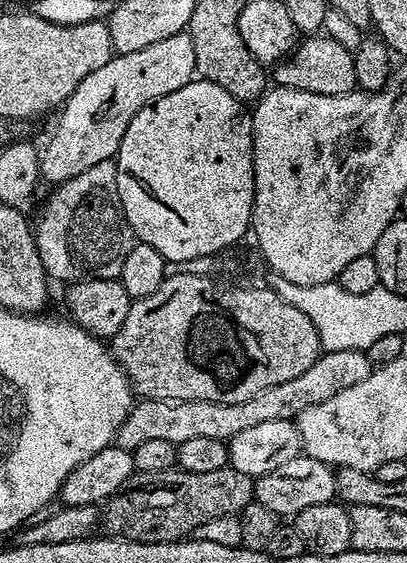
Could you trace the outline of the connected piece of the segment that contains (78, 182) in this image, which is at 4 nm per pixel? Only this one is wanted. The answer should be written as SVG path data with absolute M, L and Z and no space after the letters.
M110 159L58 184L43 203L39 220L34 220L37 253L52 280L118 279L125 253L136 237L127 223L117 193L117 169Z

